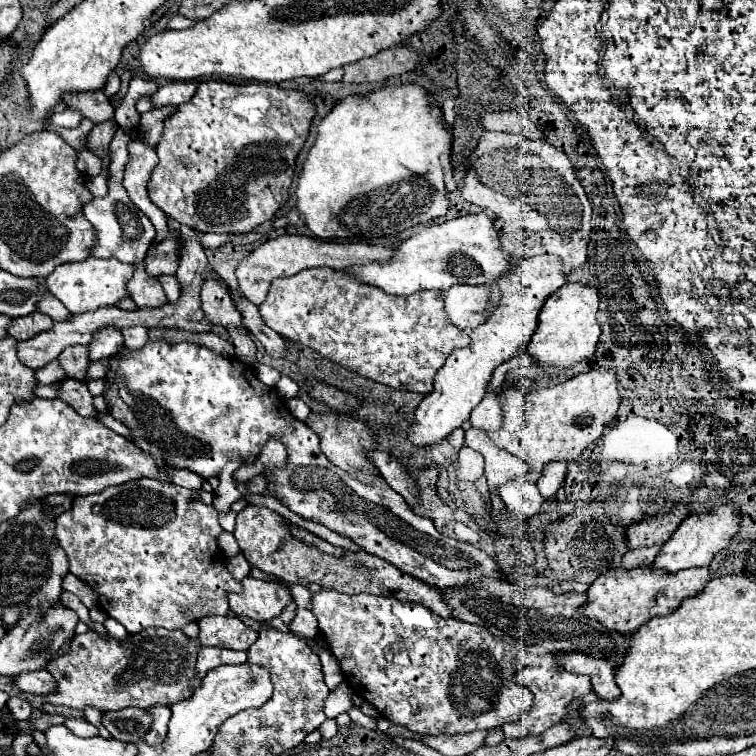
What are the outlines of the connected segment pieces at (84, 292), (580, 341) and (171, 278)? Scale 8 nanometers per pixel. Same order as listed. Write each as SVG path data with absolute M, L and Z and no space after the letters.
M89 257L85 261L59 265L45 281L49 291L71 311L71 315L77 315L85 311L95 311L99 307L115 305L117 301L129 297L127 281L133 277L133 271L135 271L135 265L131 263L119 263L117 259Z
M567 283L567 287L561 287L551 299L547 299L543 311L539 313L539 327L529 343L529 353L535 361L543 367L559 365L569 369L583 359L591 359L601 335L601 327L595 319L597 307L599 295L595 287L583 283Z
M159 275L157 279L159 279L163 291L167 293L169 303L175 303L175 299L179 299L179 295L181 295L181 289L179 289L179 283L177 283L175 275Z

